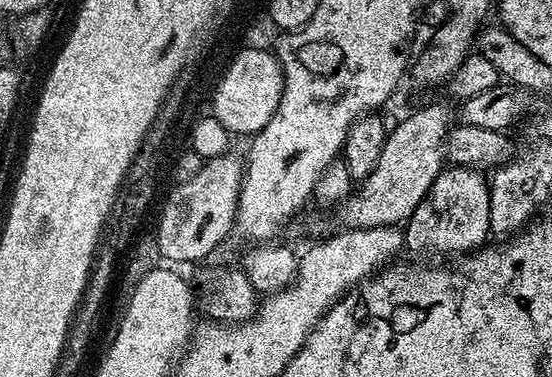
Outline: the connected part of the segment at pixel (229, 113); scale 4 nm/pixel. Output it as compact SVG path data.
M260 47L240 49L235 58L235 66L228 70L228 78L220 86L220 95L216 95L216 119L233 136L251 137L261 131L276 115L278 101L284 92L284 74L275 54L271 50L263 51Z

